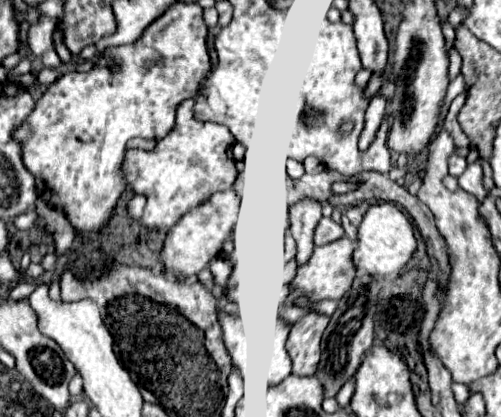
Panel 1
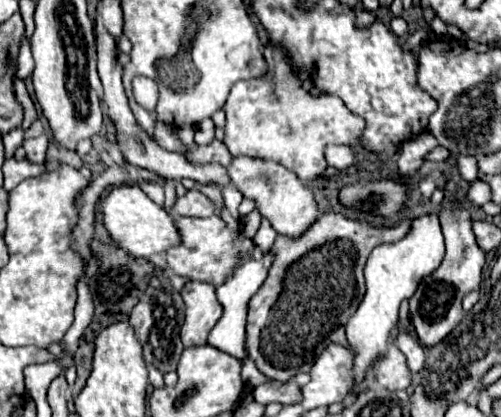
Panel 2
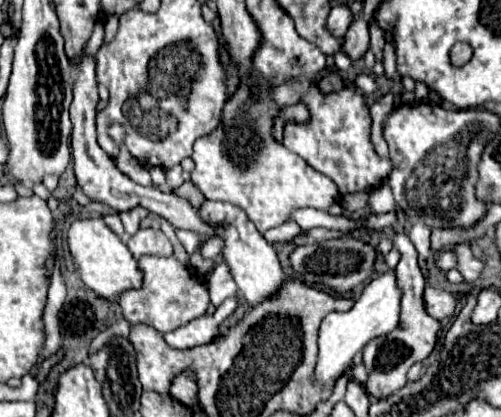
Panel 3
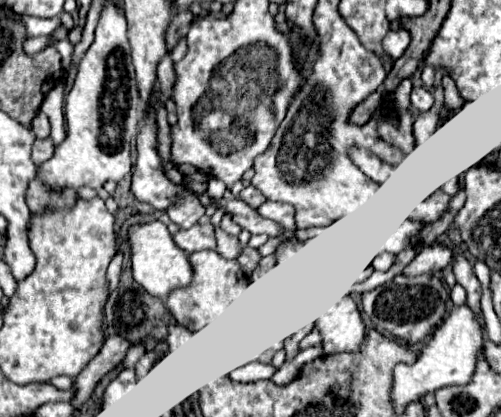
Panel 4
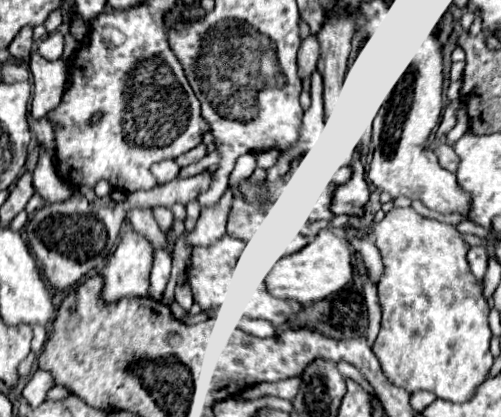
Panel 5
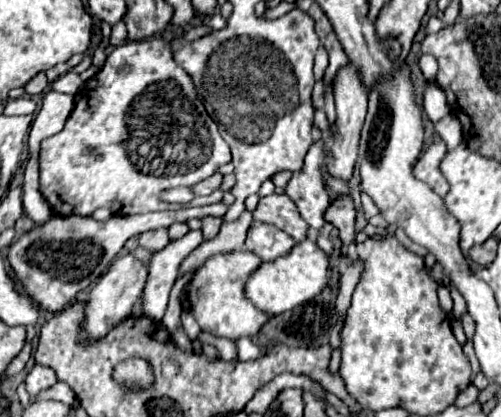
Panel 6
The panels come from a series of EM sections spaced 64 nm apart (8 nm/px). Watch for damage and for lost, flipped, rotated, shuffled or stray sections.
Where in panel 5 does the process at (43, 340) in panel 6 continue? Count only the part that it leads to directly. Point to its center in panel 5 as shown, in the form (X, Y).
(125, 351)

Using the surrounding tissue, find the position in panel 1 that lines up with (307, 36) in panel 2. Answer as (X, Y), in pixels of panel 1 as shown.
(151, 88)

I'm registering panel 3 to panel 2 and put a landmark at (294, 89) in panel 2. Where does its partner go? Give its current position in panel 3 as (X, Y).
(254, 145)

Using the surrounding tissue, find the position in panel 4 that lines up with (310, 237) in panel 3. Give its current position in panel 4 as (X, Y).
(382, 280)

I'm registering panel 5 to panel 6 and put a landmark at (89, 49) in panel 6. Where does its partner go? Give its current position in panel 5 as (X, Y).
(70, 10)

